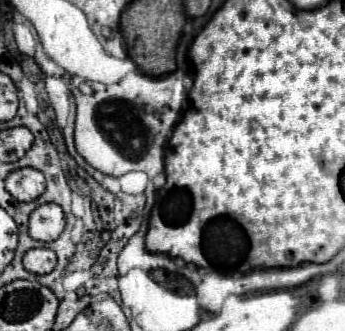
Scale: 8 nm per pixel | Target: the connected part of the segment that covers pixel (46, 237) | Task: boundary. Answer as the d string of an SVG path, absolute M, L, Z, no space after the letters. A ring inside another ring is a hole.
M44 203L30 213L28 235L36 241L50 243L64 229L64 213L56 203Z

